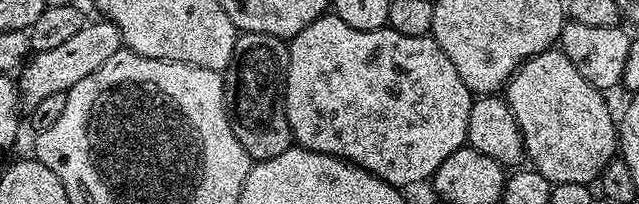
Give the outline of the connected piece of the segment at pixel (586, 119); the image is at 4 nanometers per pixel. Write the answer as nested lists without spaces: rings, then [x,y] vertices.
[[[554,46],[548,48],[543,54],[539,54],[535,58],[531,58],[521,66],[521,69],[515,73],[505,85],[503,89],[503,99],[509,103],[511,114],[515,118],[515,122],[521,131],[521,137],[525,143],[525,156],[528,163],[537,169],[539,174],[543,174],[543,178],[547,178],[550,184],[562,184],[563,182],[575,182],[576,184],[592,185],[594,182],[600,181],[603,170],[619,152],[619,124],[615,119],[615,112],[609,109],[609,104],[604,100],[602,89],[591,86],[591,82],[587,82],[587,78],[583,78],[583,74],[579,74],[579,70],[575,70],[575,66],[571,66],[571,58],[567,58],[567,54],[561,51],[560,47]]]

